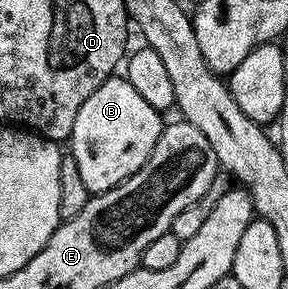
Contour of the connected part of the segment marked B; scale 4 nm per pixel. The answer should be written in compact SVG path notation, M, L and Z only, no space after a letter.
M127 77L110 78L102 85L98 85L98 89L90 93L90 97L86 97L82 109L78 109L78 117L74 117L70 153L74 161L78 161L78 173L81 174L89 193L114 189L119 183L126 181L134 173L138 173L138 169L142 169L142 165L150 157L158 137L166 126L165 120L160 119L163 119L161 112L156 111L154 105L149 105L143 99L138 89L130 85Z

